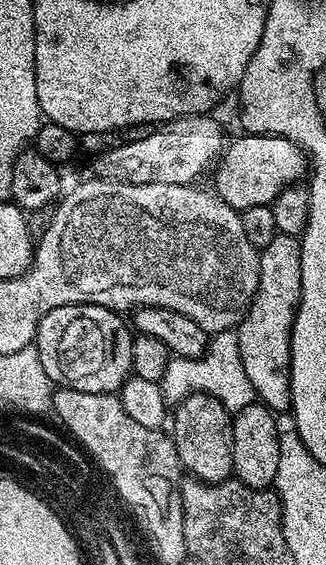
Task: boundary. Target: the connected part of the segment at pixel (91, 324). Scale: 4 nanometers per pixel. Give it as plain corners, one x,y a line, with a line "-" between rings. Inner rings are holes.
71,303
58,309
50,309
50,313
46,313
46,317
42,317
42,321
36,327
34,346
52,384
57,388
78,389
82,393
111,395
119,392
120,386
132,375
134,331
124,318
121,312
93,303

